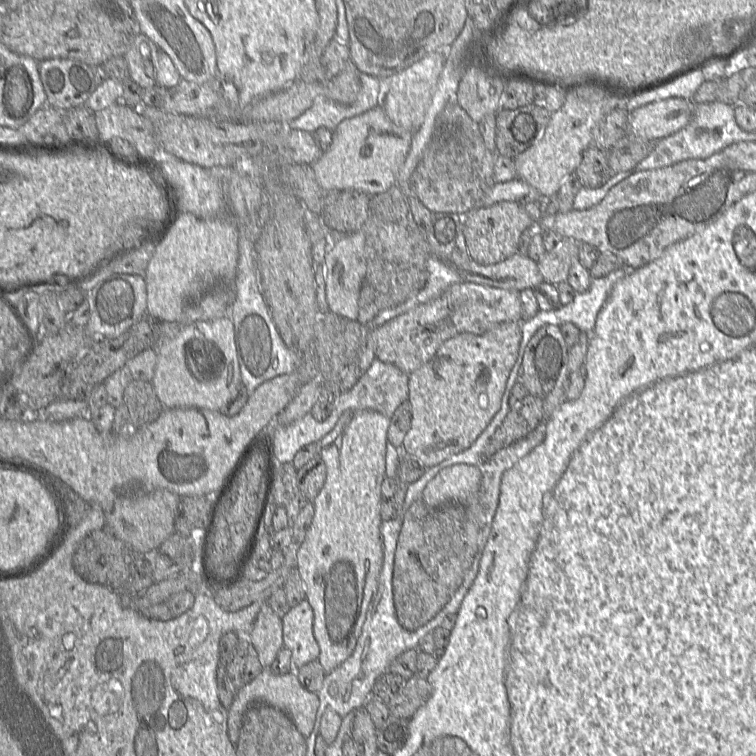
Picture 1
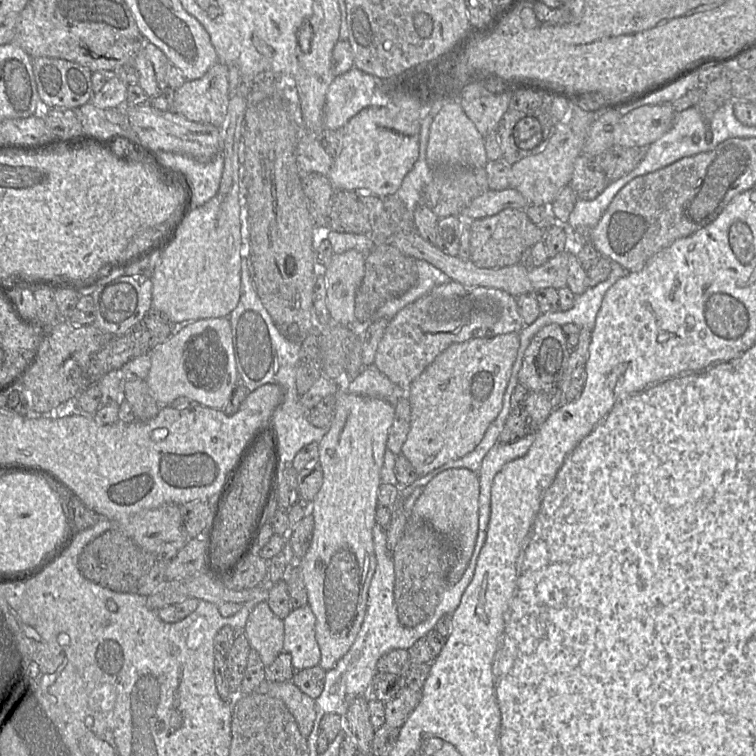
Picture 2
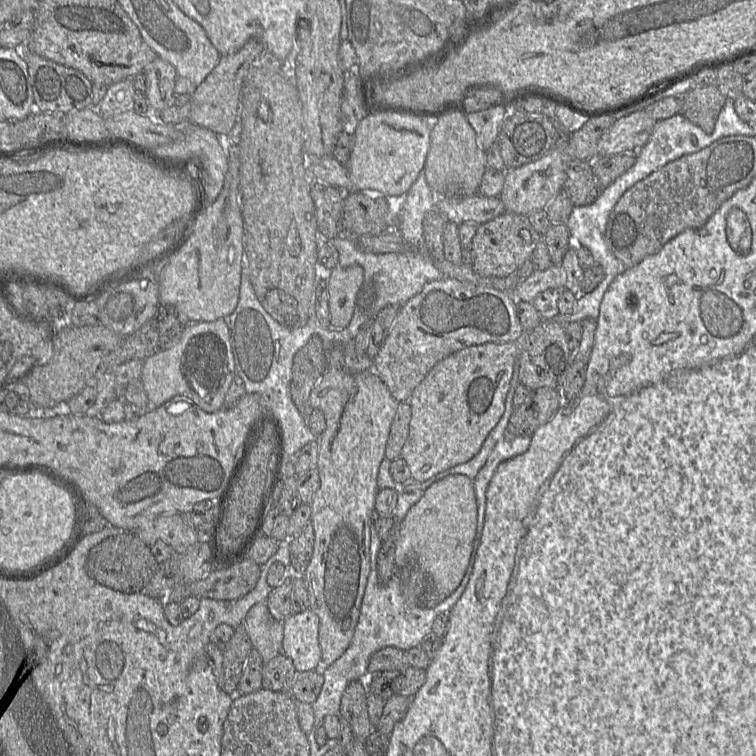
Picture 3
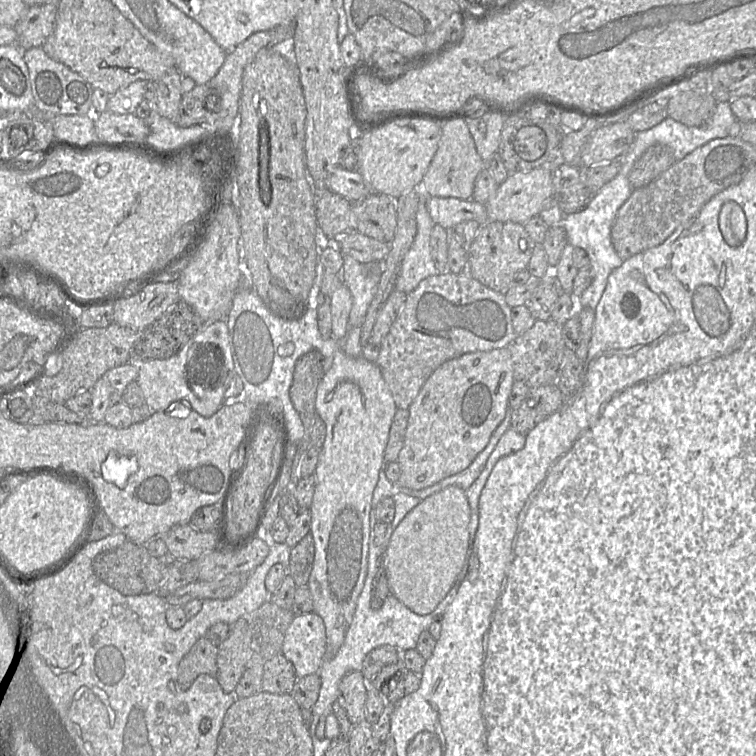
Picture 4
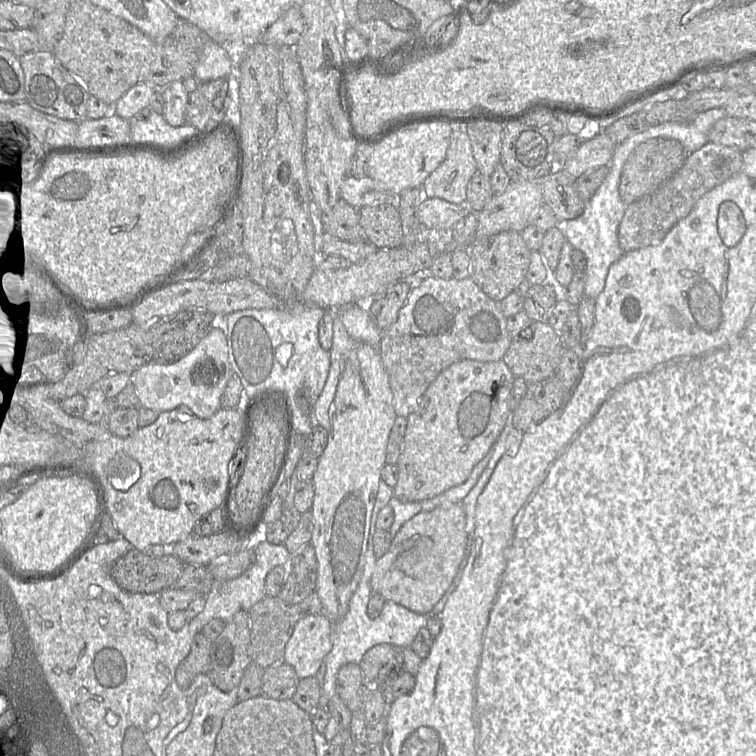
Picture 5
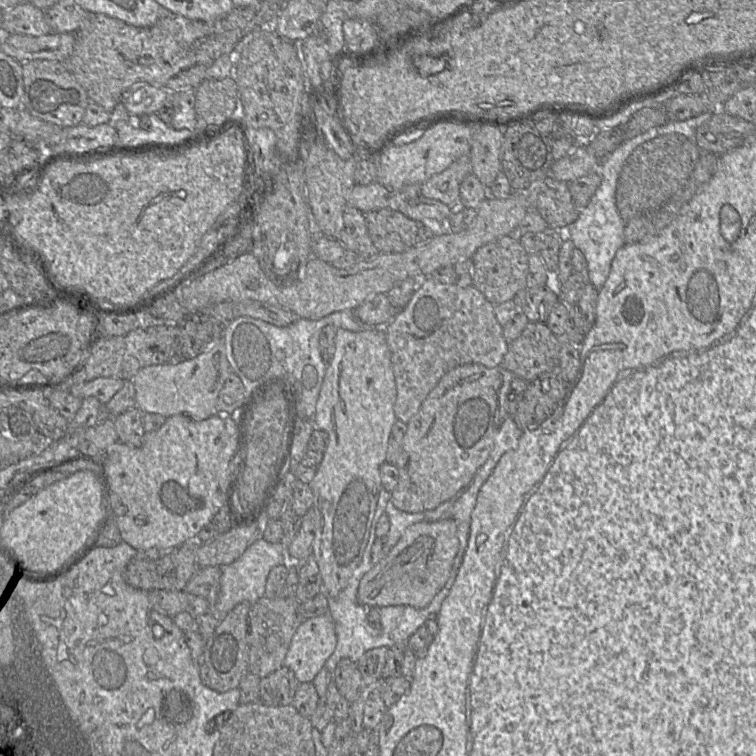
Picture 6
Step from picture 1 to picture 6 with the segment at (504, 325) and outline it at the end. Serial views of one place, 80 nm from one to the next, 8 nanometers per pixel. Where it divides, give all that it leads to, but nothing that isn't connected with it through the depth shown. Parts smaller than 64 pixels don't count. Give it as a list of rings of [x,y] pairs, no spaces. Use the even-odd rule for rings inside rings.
[[[465,364],[457,366],[448,371],[430,391],[426,399],[423,401],[418,412],[407,422],[407,430],[401,444],[400,454],[395,463],[398,469],[398,484],[391,492],[390,501],[398,509],[406,513],[418,513],[422,511],[432,510],[440,504],[454,498],[459,492],[465,490],[479,468],[485,463],[489,457],[503,423],[510,416],[508,404],[508,392],[514,375],[502,366],[495,368],[487,368],[479,364]]]

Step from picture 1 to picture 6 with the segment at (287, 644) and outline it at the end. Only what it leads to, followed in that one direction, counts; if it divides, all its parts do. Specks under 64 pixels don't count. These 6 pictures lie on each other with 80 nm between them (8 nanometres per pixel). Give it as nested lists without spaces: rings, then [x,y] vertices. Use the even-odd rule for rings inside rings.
[[[328,615],[306,618],[298,627],[284,659],[283,666],[291,669],[300,683],[313,682],[333,654],[337,644],[335,624]]]

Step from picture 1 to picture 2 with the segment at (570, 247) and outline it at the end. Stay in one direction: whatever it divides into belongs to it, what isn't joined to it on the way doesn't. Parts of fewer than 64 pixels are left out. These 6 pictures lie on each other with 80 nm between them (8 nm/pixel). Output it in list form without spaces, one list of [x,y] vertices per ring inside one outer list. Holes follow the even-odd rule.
[[[569,248],[548,258],[539,266],[532,267],[528,272],[532,292],[542,288],[555,288],[559,290],[566,286],[568,273]]]

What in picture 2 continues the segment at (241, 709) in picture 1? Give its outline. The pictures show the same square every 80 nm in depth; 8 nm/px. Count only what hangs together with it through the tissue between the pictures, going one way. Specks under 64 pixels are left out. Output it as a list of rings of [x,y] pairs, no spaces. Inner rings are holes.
[[[265,679],[255,693],[283,701],[295,718],[301,735],[304,738],[310,735],[316,718],[315,700],[304,694],[292,681],[272,682]]]

